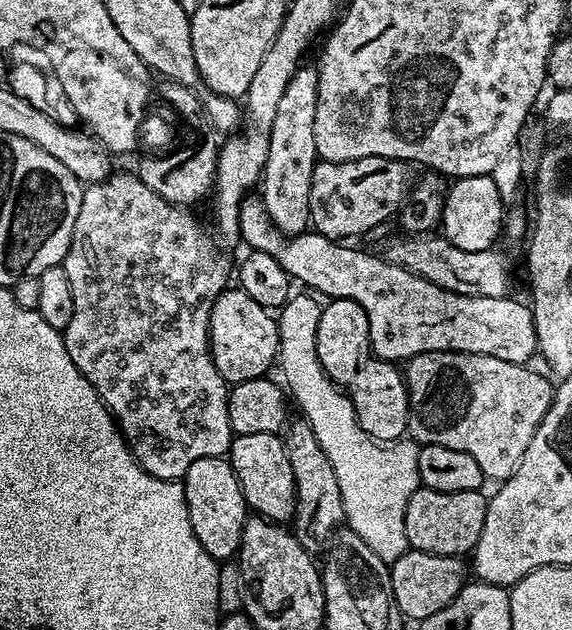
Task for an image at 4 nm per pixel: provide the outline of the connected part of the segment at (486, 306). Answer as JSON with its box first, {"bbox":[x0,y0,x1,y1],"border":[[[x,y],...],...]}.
{"bbox":[238,193,538,364],"border":[[[250,193],[243,199],[238,233],[249,250],[271,255],[291,280],[299,279],[306,286],[303,288],[319,296],[326,295],[327,300],[356,301],[368,317],[370,350],[383,361],[405,361],[413,355],[433,351],[459,351],[529,364],[538,351],[534,312],[525,302],[517,303],[514,297],[504,295],[480,297],[445,291],[389,263],[385,257],[377,259],[366,251],[346,247],[350,245],[319,235],[313,229],[302,235],[286,235],[272,225],[261,194]]]}

